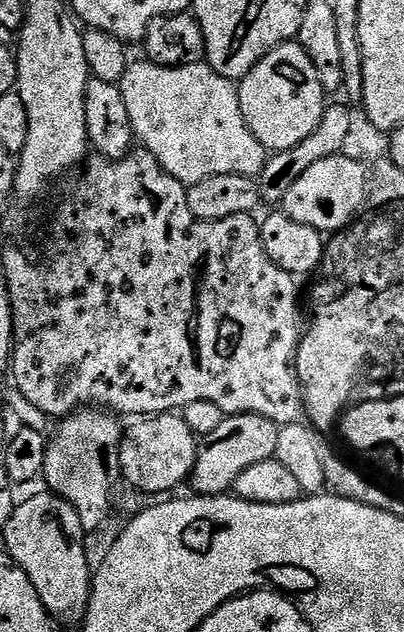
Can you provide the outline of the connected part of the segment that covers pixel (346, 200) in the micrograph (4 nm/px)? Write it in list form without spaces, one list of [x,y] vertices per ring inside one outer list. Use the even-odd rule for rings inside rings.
[[[341,154],[320,158],[311,164],[284,194],[283,212],[299,224],[315,228],[325,236],[333,236],[346,229],[358,217],[357,209],[364,207],[367,193],[364,181],[359,181],[349,172],[348,164]]]

